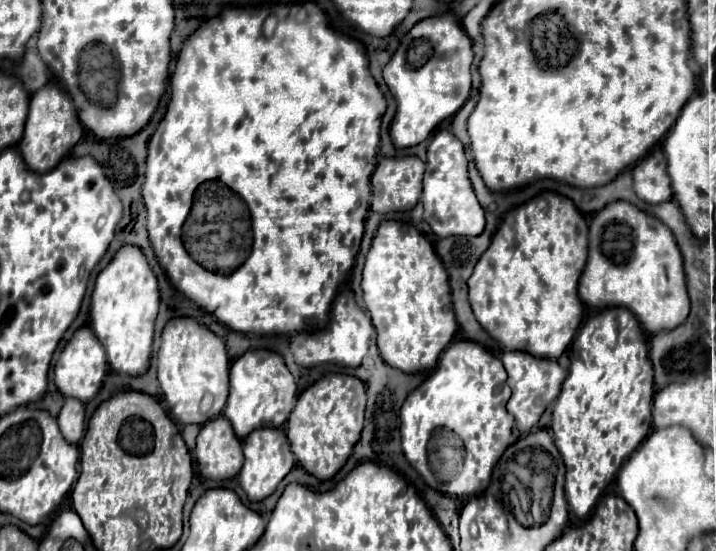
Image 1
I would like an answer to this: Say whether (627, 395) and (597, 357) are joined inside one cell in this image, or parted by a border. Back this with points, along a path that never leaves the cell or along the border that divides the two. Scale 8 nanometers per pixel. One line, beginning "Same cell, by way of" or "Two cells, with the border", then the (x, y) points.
Same cell, by way of (623, 380), (621, 370)

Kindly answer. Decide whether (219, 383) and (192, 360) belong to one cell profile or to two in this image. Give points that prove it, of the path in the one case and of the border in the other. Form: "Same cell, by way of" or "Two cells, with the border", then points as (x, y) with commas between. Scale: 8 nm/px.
Same cell, by way of (217, 374)

